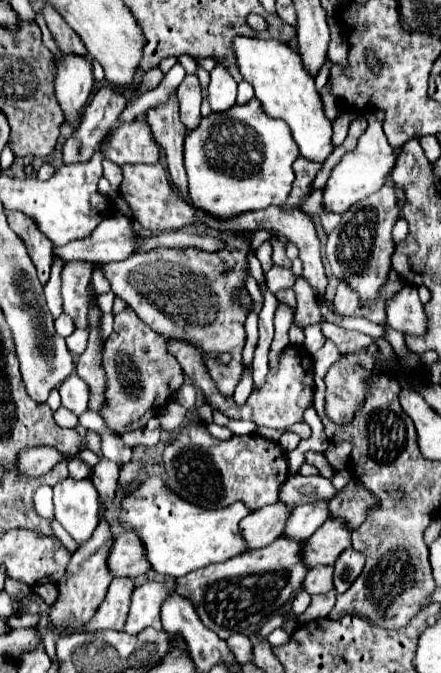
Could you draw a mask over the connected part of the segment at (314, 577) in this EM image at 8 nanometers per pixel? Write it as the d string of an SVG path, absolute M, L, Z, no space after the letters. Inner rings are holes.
M315 566L305 576L303 588L313 594L327 594L333 590L333 566Z

